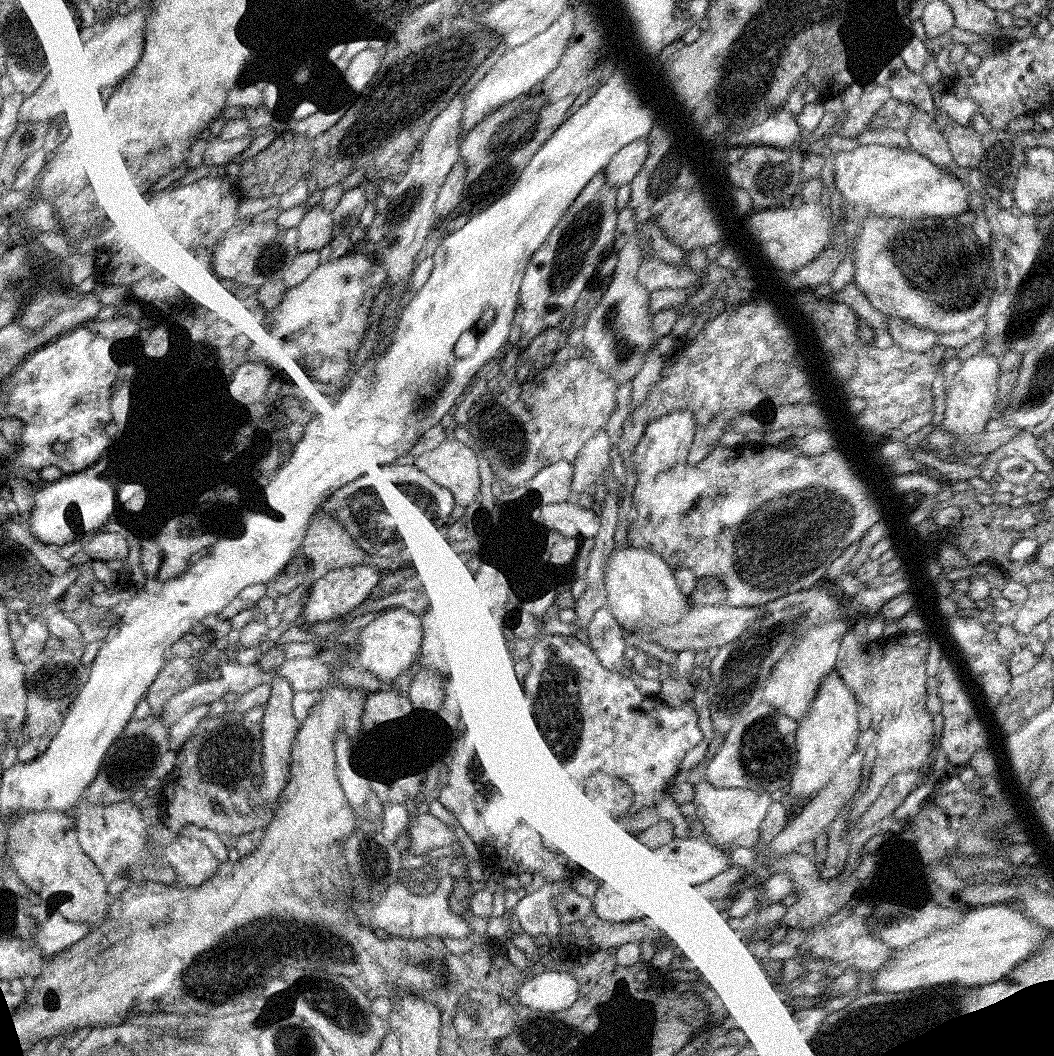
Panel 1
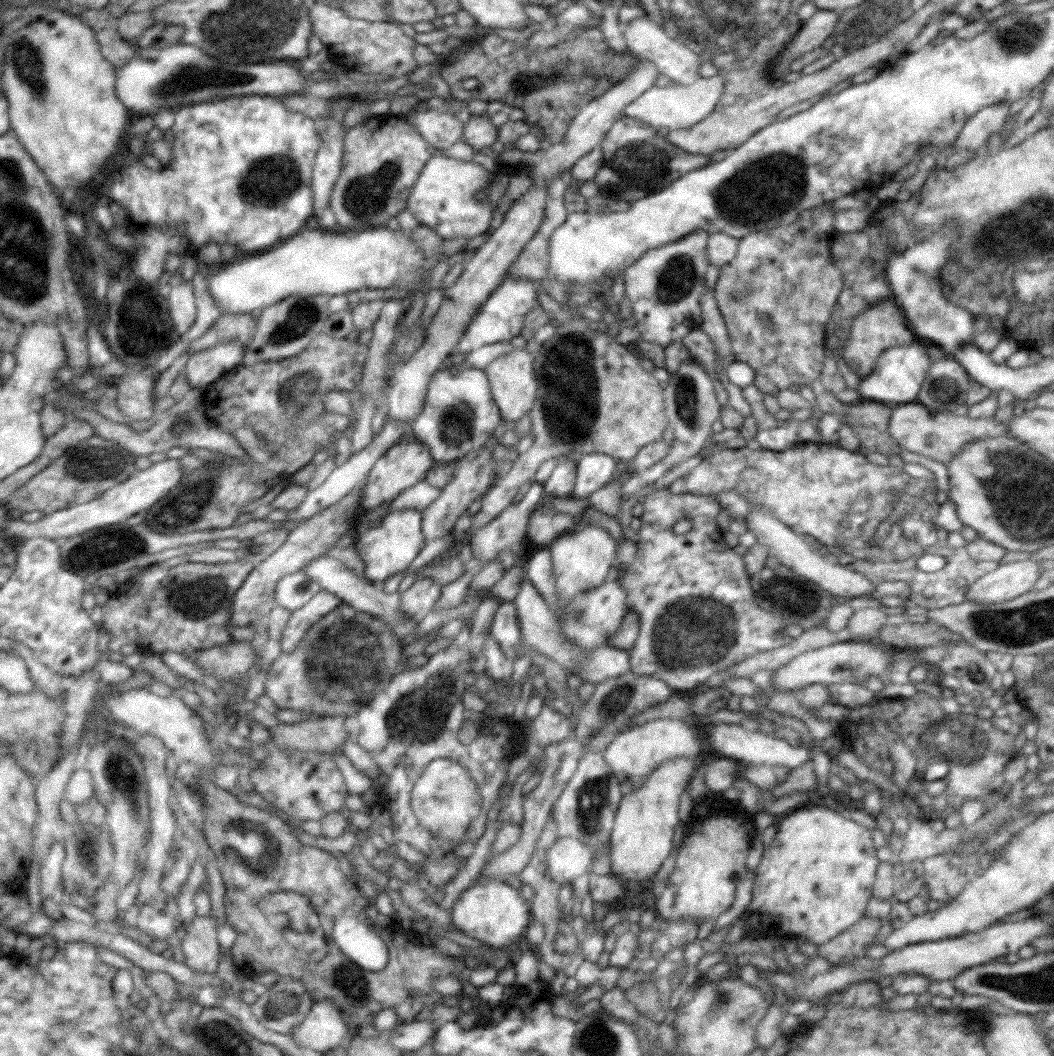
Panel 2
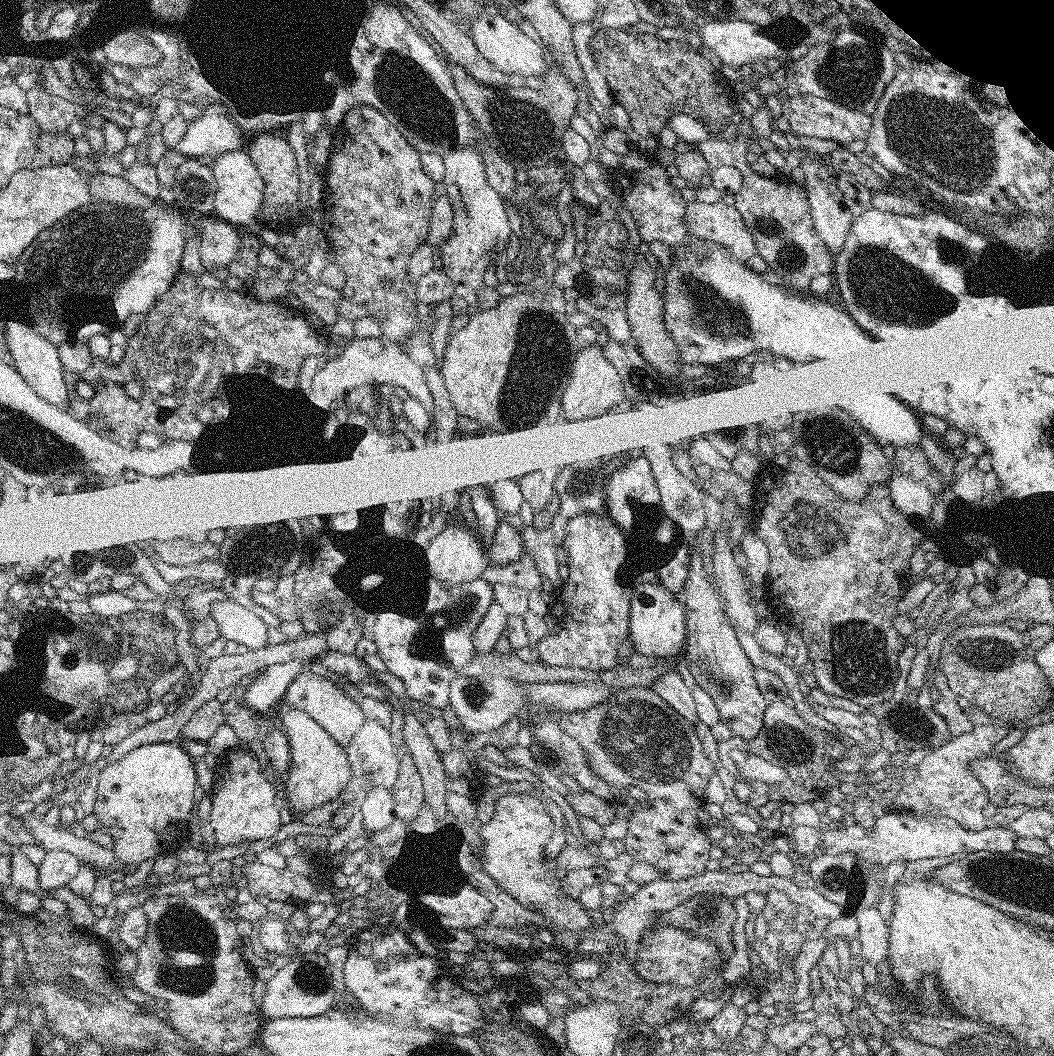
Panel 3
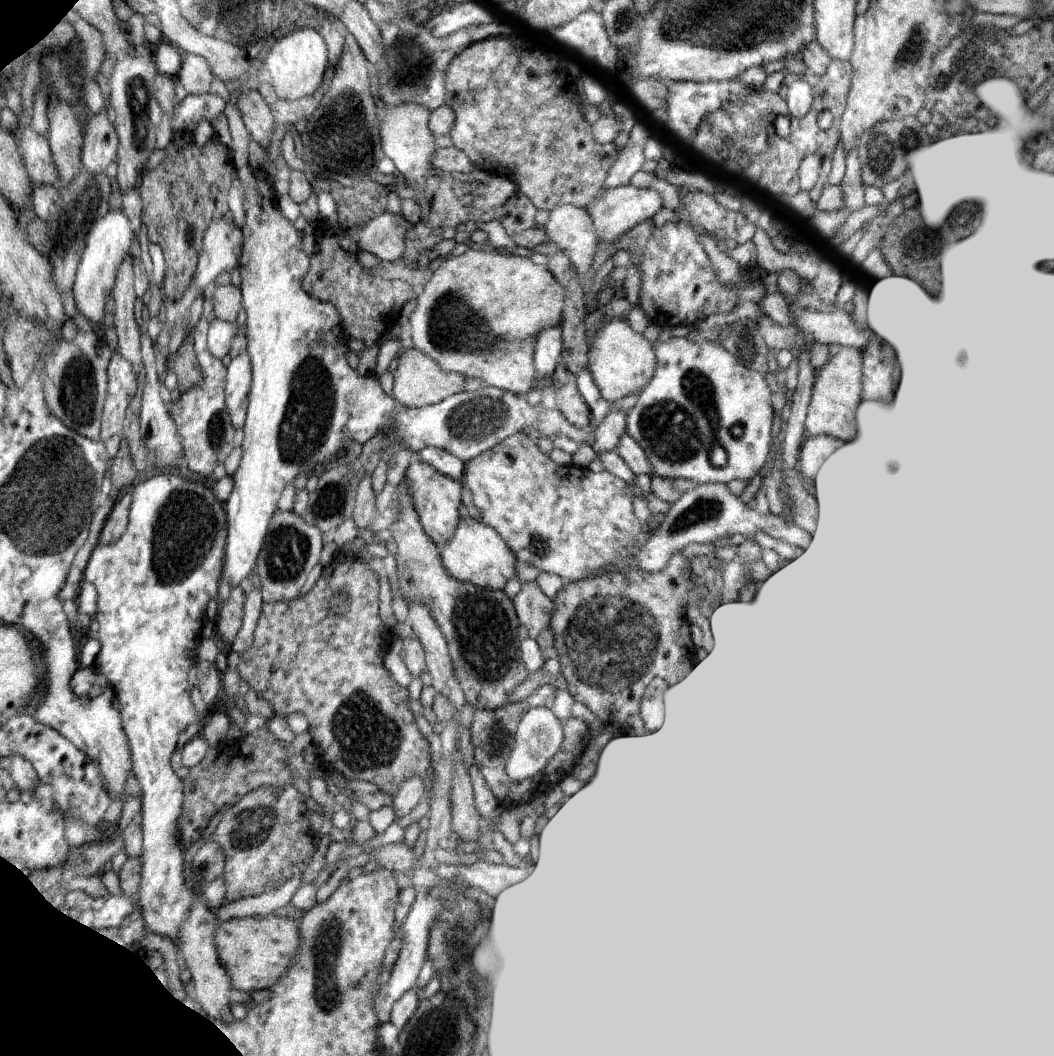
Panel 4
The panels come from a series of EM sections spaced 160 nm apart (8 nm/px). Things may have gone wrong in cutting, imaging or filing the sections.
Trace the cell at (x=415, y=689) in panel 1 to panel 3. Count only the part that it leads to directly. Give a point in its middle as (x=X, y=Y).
(x=596, y=609)

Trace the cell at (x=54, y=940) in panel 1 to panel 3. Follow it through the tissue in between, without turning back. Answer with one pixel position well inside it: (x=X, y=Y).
(x=897, y=836)

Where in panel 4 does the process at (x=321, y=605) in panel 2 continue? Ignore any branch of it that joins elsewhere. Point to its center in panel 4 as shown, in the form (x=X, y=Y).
(x=532, y=606)

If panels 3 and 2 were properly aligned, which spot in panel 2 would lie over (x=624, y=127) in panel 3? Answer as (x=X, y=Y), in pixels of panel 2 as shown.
(x=553, y=122)

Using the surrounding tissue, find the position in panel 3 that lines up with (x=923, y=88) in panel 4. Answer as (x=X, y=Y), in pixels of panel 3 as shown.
(x=12, y=463)

